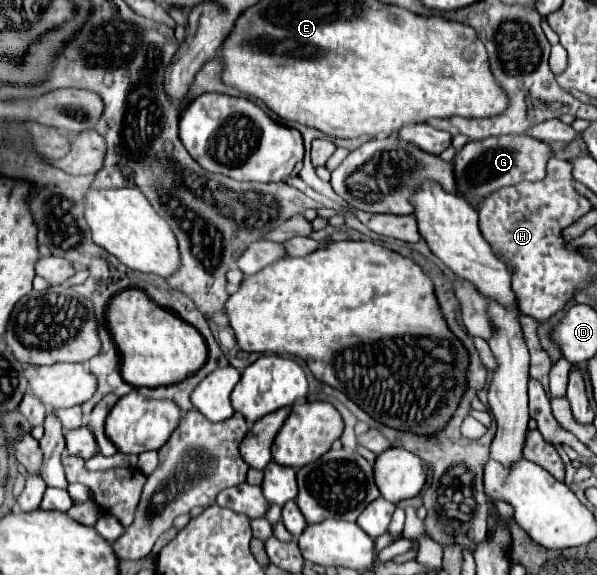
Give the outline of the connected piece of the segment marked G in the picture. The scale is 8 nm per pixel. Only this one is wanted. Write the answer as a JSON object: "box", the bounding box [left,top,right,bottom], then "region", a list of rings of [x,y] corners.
{"box":[455,135,555,203],"region":[[[499,135],[481,141],[469,141],[455,157],[455,177],[459,191],[475,203],[475,199],[493,193],[495,189],[515,185],[519,181],[541,181],[547,161],[555,157],[549,143],[529,135]]]}

